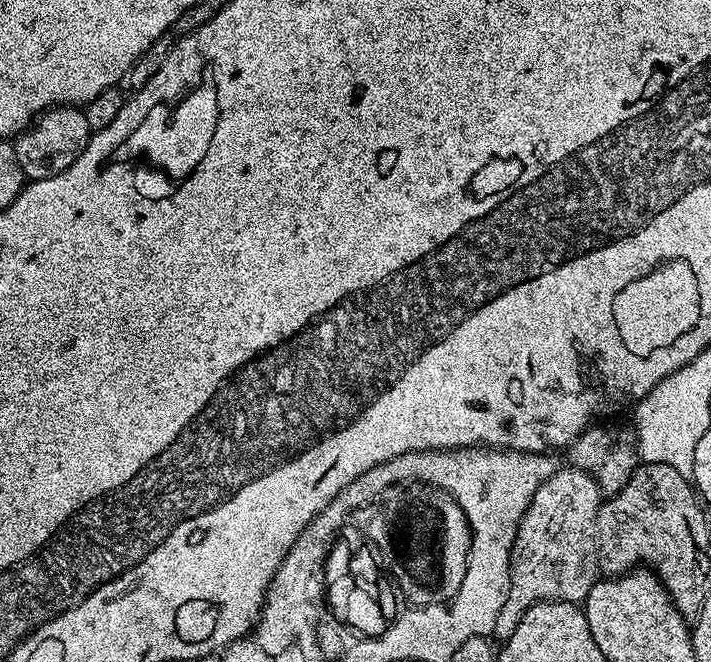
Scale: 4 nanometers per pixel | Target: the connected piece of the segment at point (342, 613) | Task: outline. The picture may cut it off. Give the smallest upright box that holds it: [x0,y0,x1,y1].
[324,546,386,638]

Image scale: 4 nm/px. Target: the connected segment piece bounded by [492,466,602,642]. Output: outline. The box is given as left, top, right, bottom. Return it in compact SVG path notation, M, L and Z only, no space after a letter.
M571 466L557 467L556 472L546 482L538 486L526 514L520 520L516 537L512 543L512 565L508 579L508 592L502 600L502 610L498 610L498 622L494 622L492 636L503 642L514 634L522 614L530 606L547 600L565 600L571 604L583 602L590 594L598 579L596 567L596 515L602 503L602 493L590 474Z

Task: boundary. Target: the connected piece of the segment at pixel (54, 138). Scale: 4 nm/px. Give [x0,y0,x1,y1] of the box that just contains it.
[14,106,93,181]

